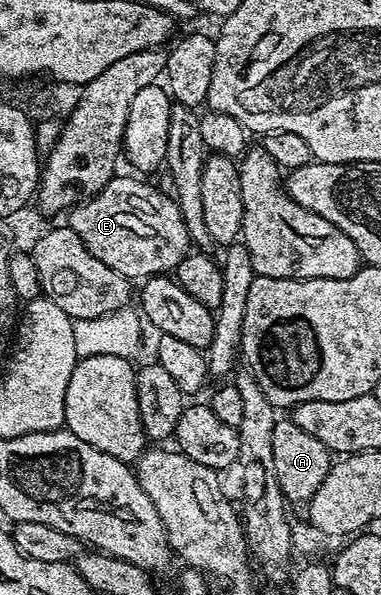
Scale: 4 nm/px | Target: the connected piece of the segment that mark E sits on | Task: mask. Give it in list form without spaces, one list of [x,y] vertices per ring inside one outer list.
[[[116,174],[93,199],[75,205],[67,215],[68,226],[80,235],[81,241],[96,258],[100,258],[100,262],[104,262],[104,266],[112,266],[116,274],[124,274],[131,282],[142,282],[152,276],[173,273],[192,248],[178,203],[169,193],[166,195],[142,181],[145,179],[122,175]]]

